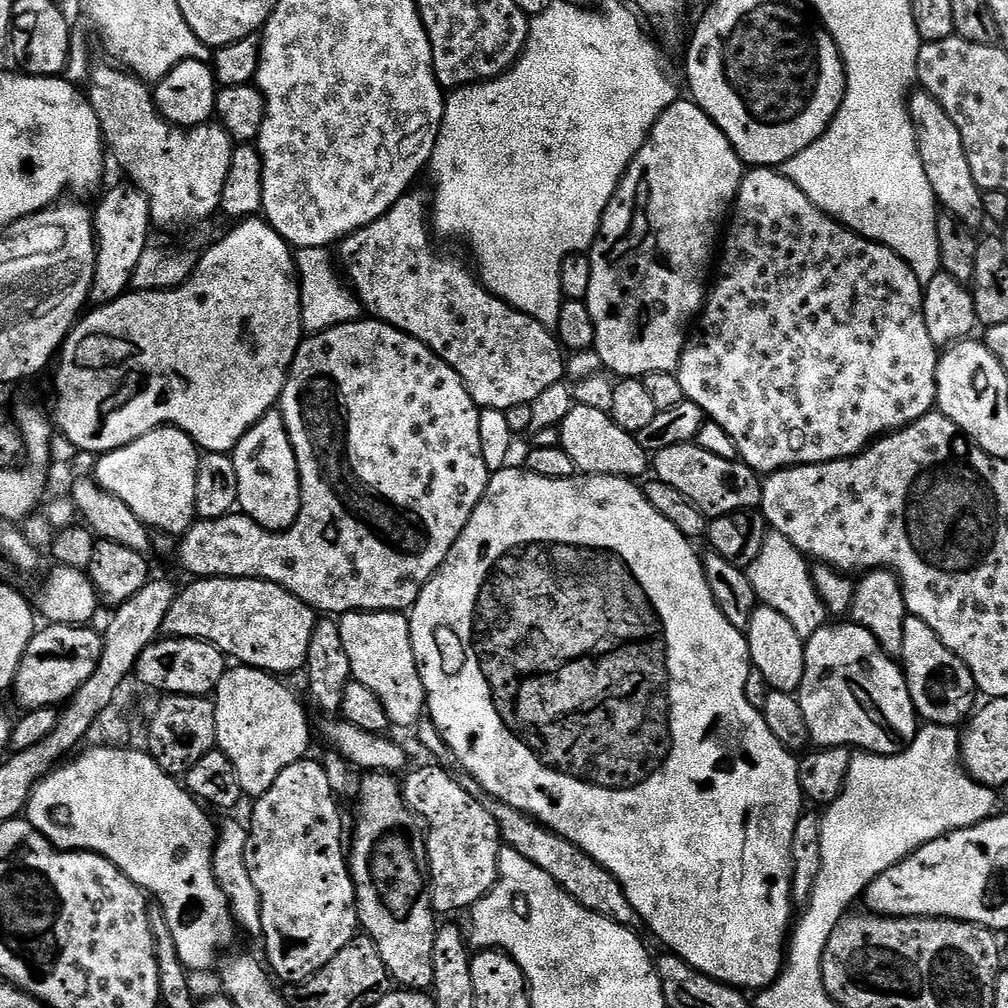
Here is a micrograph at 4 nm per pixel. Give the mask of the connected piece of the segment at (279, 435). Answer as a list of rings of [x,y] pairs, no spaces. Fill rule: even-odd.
[[[279,411],[266,413],[253,428],[246,430],[246,434],[238,441],[230,455],[234,470],[238,474],[239,511],[271,532],[283,532],[284,529],[290,528],[300,513],[300,475],[294,446],[290,446],[286,422]]]

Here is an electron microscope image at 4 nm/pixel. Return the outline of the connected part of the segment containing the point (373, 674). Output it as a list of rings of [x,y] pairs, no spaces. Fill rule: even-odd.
[[[345,612],[339,617],[352,680],[378,694],[389,725],[415,729],[426,712],[426,697],[414,658],[409,617],[398,612]]]

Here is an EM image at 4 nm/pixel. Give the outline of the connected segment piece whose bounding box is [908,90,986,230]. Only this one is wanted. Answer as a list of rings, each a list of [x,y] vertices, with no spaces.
[[[923,90],[911,93],[908,113],[916,131],[916,145],[922,158],[922,170],[926,170],[926,178],[930,178],[937,205],[961,220],[968,228],[979,229],[979,224],[985,223],[986,220],[984,193],[981,192],[978,182],[974,182],[974,174],[970,171],[970,158],[966,158],[966,146],[962,146],[962,134],[958,134],[958,126],[954,126],[950,114],[942,110],[940,103]]]

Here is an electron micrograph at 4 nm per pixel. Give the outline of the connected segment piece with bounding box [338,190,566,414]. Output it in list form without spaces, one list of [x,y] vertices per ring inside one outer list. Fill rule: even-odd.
[[[416,191],[405,192],[382,218],[339,241],[338,264],[347,283],[371,319],[386,322],[418,338],[418,342],[430,346],[438,358],[445,360],[456,371],[458,378],[462,378],[470,398],[474,398],[481,410],[497,408],[497,413],[503,414],[510,406],[531,405],[534,398],[542,394],[542,390],[565,379],[566,356],[560,341],[543,324],[522,314],[517,308],[511,308],[507,302],[489,292],[480,283],[467,259],[464,261],[460,256],[443,256],[432,245],[430,204],[425,193],[423,196]]]

